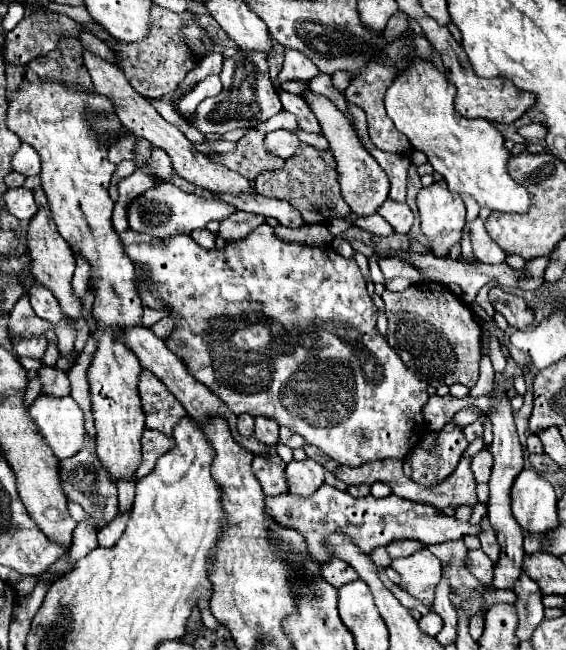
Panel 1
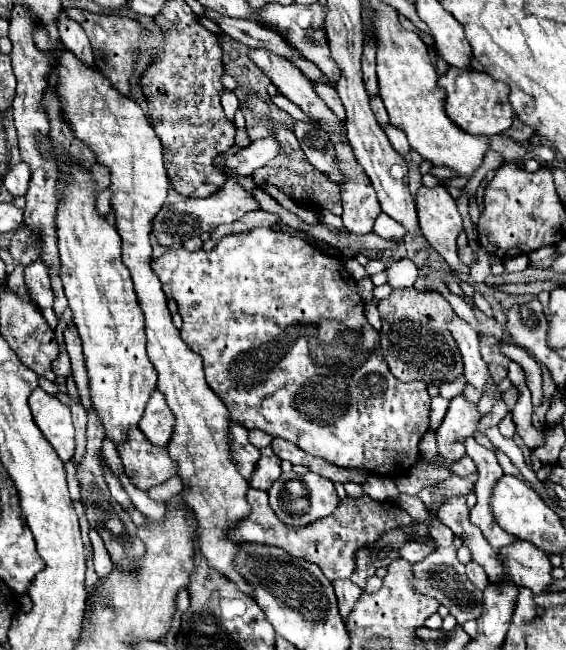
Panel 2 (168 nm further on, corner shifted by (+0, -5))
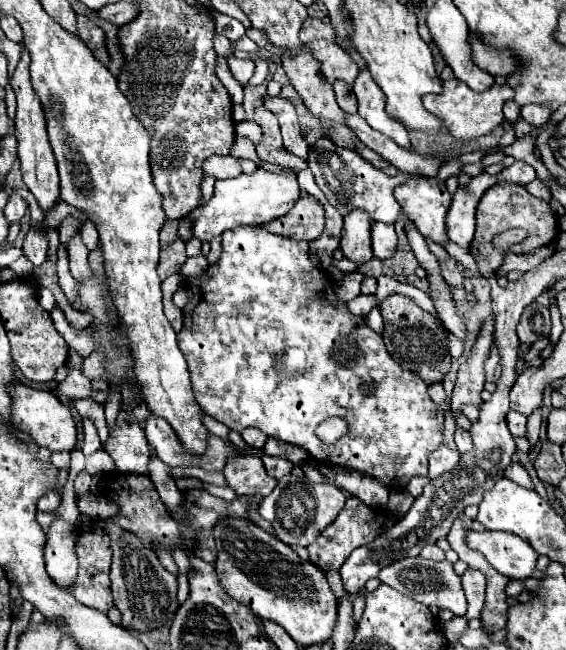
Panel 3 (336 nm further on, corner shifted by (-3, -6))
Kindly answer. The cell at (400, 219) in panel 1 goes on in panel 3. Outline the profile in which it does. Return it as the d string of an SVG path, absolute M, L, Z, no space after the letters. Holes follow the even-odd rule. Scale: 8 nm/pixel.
M372 222L372 252L374 258L386 260L396 252L396 232L392 224Z

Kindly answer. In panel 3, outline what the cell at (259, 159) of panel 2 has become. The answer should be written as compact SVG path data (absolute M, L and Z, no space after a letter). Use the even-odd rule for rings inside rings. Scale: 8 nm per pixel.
M216 156L204 160L204 178L212 176L216 180L226 180L226 178L236 178L240 174L242 174L240 162L232 156Z

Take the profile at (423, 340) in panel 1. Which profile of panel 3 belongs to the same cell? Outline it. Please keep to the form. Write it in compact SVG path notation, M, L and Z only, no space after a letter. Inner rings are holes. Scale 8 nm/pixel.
M390 294L382 304L380 304L380 314L384 318L384 344L390 356L418 374L426 384L432 382L442 382L446 372L450 370L450 354L448 354L448 342L446 342L446 332L440 328L438 320L430 316L428 312L420 310L414 300L402 294Z

